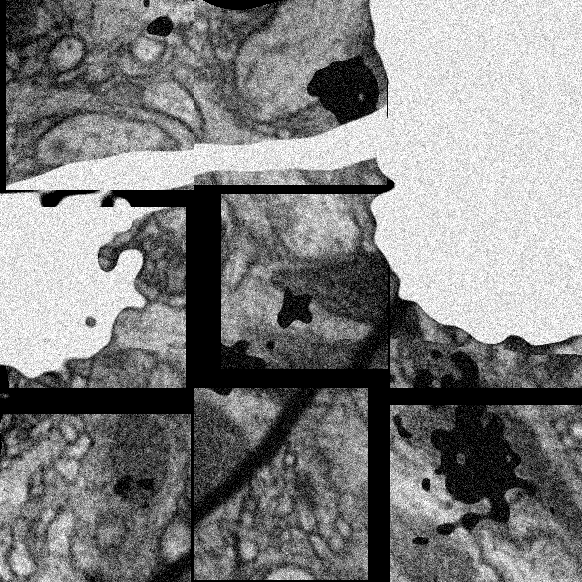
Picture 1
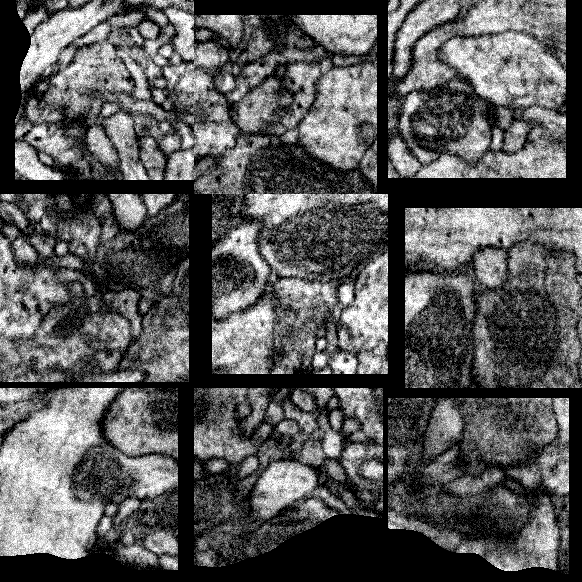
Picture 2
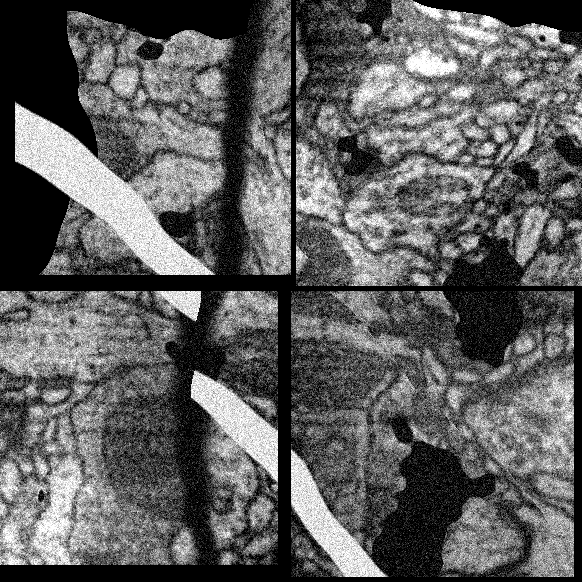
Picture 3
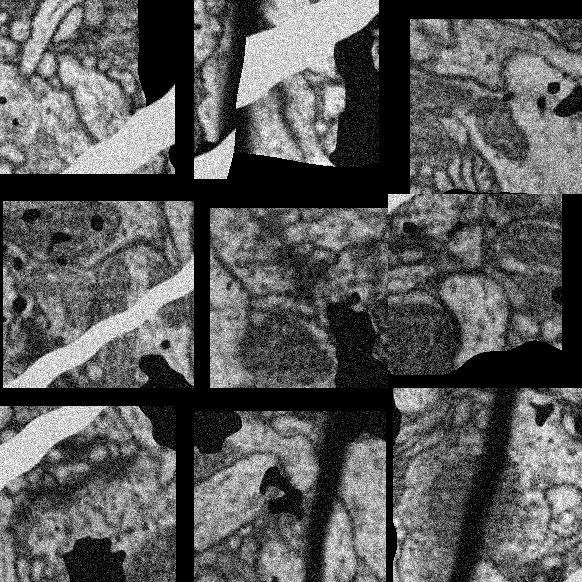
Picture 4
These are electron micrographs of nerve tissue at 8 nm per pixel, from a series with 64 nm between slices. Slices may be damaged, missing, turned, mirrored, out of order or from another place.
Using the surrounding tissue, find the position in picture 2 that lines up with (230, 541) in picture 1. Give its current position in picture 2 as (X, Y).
(349, 443)

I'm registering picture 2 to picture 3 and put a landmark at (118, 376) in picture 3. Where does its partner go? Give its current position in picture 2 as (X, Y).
(552, 265)

